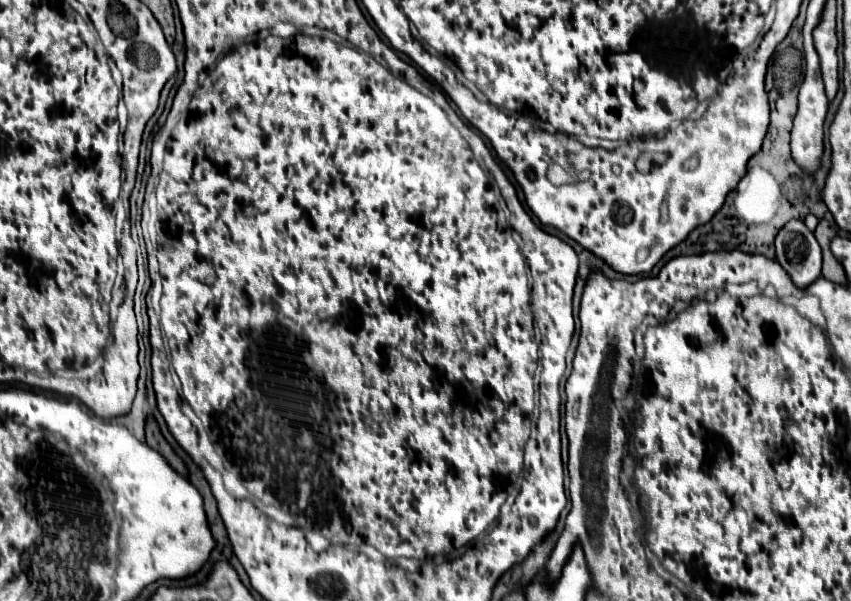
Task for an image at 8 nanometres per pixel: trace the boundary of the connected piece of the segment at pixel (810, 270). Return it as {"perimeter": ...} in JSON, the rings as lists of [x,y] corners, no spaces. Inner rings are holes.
{"perimeter":[[[790,219],[776,235],[776,261],[790,273],[798,287],[810,285],[820,277],[822,253],[814,233],[800,219]]]}

